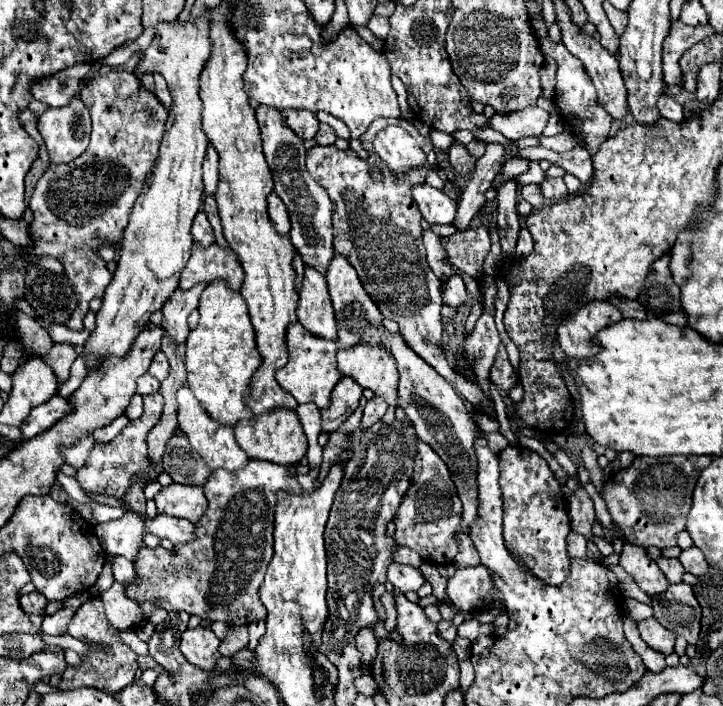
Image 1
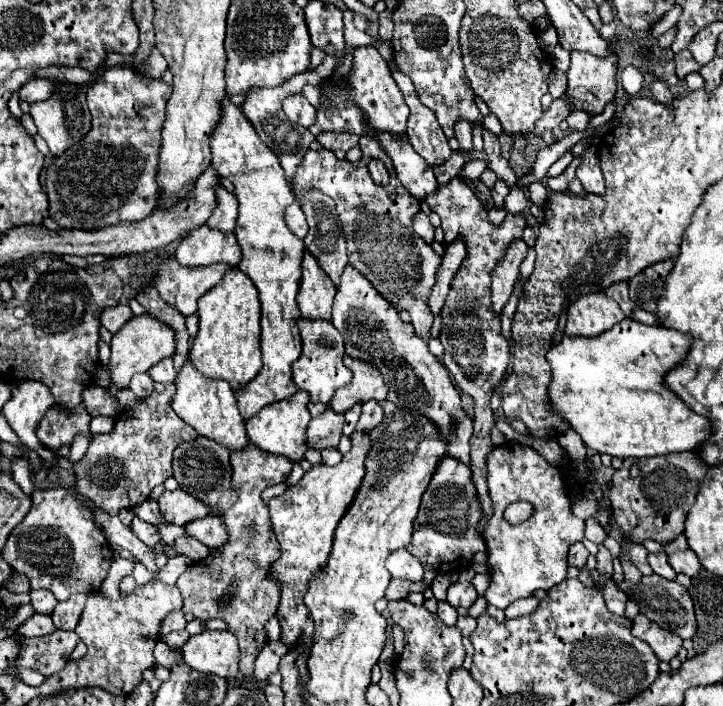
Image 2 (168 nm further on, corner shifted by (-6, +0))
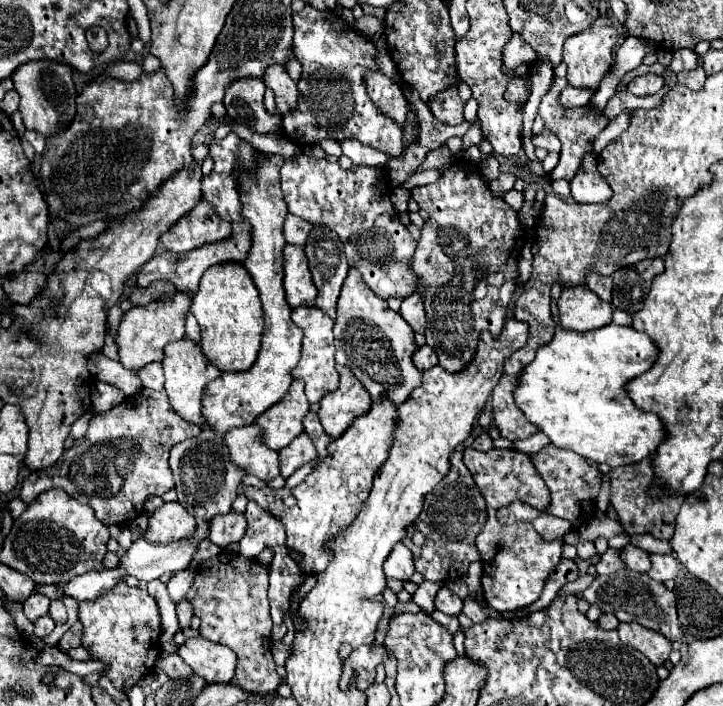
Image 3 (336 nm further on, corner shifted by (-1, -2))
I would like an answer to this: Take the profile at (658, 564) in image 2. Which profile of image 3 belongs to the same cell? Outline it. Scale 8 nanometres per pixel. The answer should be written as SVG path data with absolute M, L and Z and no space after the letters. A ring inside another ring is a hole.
M629 544L629 546L623 548L621 558L623 558L623 562L625 562L625 566L627 566L629 570L649 572L649 558L651 558L649 552L645 552L645 550L641 550L641 548Z

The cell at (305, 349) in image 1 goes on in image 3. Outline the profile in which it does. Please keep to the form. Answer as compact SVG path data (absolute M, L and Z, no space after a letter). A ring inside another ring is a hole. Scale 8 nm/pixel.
M299 306L291 314L293 322L303 330L303 352L299 364L293 368L291 376L305 382L305 394L311 404L319 402L327 392L333 392L339 386L339 374L335 370L335 346L333 346L333 320L317 310L315 306Z

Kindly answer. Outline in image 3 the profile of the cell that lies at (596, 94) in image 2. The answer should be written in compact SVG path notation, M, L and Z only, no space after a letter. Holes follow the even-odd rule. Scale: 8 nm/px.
M599 16L595 24L575 36L569 36L563 46L563 62L567 64L567 82L569 86L587 88L597 92L601 86L601 80L609 74L613 66L613 46L617 44L619 30L613 26L609 16Z

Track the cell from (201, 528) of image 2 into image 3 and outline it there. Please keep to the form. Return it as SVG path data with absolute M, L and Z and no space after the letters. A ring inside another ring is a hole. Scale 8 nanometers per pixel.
M229 512L229 514L221 514L217 518L213 518L213 522L209 522L209 540L219 546L225 548L233 542L239 542L243 538L247 530L247 522L245 516L239 512Z

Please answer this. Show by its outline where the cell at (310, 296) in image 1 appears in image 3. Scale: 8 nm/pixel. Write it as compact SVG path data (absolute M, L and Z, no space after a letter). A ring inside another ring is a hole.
M285 246L285 294L291 308L297 306L315 306L317 288L313 286L311 272L307 266L307 258L303 246Z

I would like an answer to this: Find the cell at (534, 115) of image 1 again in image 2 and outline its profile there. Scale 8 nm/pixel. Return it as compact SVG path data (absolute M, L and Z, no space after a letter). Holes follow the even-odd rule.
M566 94L562 98L554 100L552 106L542 114L542 120L538 122L538 130L534 130L534 134L540 136L544 130L554 130L556 126L560 126L568 118L570 110L572 110L572 102L568 100Z

